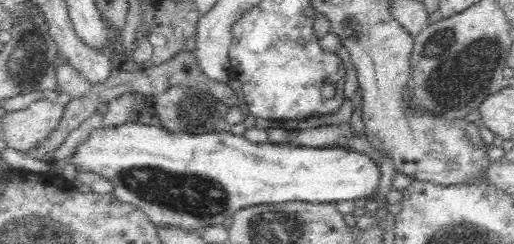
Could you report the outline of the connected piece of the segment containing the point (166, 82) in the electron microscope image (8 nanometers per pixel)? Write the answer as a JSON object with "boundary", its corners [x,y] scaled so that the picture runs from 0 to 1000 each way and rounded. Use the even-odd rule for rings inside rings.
{"boundary":[[[358,193],[350,217],[342,217],[342,225],[339,225],[331,250],[323,250],[319,266],[292,275],[292,283],[284,283],[280,299],[268,299],[268,291],[257,291],[257,283],[226,291],[210,332],[191,340],[191,348],[179,348],[179,365],[175,365],[175,381],[171,381],[167,398],[140,406],[140,414],[125,439],[125,471],[121,471],[121,488],[117,488],[113,529],[105,529],[105,545],[97,545],[97,561],[93,561],[89,578],[82,578],[82,594],[74,594],[70,611],[54,619],[54,643],[97,676],[97,668],[105,660],[105,619],[128,578],[132,545],[144,537],[144,529],[152,529],[171,480],[179,480],[179,471],[195,447],[198,422],[214,422],[214,414],[222,414],[222,406],[230,406],[230,398],[237,398],[237,389],[245,389],[245,381],[265,381],[265,373],[268,373],[268,381],[292,381],[296,398],[304,398],[304,389],[319,381],[319,373],[331,365],[331,357],[385,357],[385,365],[393,365],[397,381],[416,389],[424,414],[432,414],[432,422],[444,430],[444,439],[467,439],[459,381],[455,381],[444,348],[432,348],[432,340],[424,340],[424,332],[405,324],[401,307],[393,307],[377,209],[366,209],[366,201]]]}

